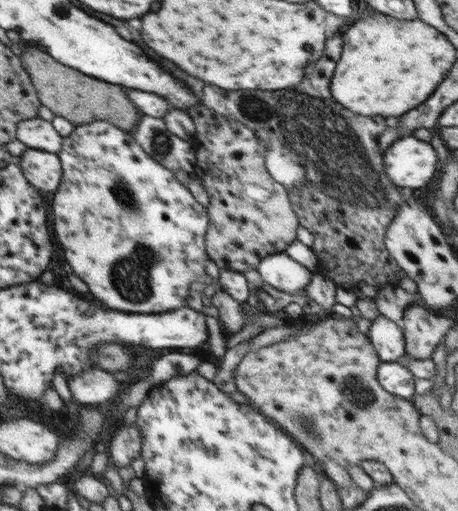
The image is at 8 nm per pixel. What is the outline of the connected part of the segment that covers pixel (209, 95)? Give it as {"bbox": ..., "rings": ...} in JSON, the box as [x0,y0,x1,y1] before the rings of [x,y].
{"bbox":[202,34,404,270],"rings":[[[336,34],[324,43],[322,58],[308,64],[304,78],[294,88],[280,89],[278,92],[254,92],[254,90],[222,90],[218,86],[206,86],[202,90],[202,104],[214,114],[236,119],[254,131],[265,146],[265,165],[273,176],[274,182],[282,183],[286,188],[292,208],[297,214],[299,224],[315,236],[312,250],[318,255],[320,266],[338,268],[354,266],[354,258],[362,258],[362,264],[376,264],[380,270],[395,262],[395,258],[385,247],[385,234],[399,204],[404,200],[400,187],[387,177],[383,165],[383,153],[378,147],[378,137],[387,128],[384,116],[360,116],[338,104],[331,95],[330,83],[337,62],[343,50],[340,34]]]}

